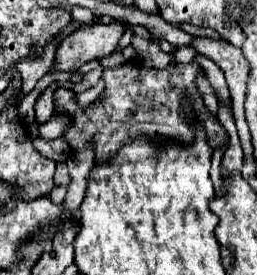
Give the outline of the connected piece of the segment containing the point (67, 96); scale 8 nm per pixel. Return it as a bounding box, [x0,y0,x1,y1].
[53,60,229,164]

